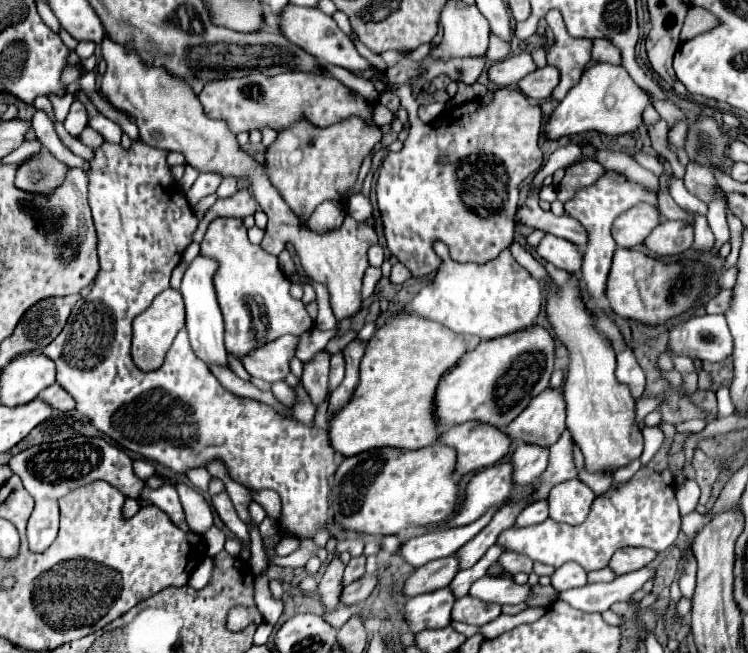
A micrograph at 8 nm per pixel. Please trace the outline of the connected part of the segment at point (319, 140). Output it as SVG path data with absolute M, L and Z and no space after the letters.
M352 116L350 120L340 120L328 128L314 128L308 120L298 120L290 128L282 128L276 140L264 150L264 164L270 182L282 192L290 208L308 220L318 204L326 200L344 202L350 198L352 186L358 180L358 172L364 156L382 140L382 128L374 122Z

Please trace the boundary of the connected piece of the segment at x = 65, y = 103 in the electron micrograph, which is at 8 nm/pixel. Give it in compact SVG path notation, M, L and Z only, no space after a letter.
M68 93L64 97L59 97L59 96L50 94L48 98L53 105L54 113L55 113L57 120L60 122L63 122L72 104L72 94Z

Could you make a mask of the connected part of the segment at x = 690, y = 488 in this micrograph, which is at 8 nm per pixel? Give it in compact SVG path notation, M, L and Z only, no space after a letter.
M686 480L686 484L676 492L676 496L678 496L678 504L680 504L680 514L686 516L686 514L694 512L694 506L698 504L700 488L694 480Z

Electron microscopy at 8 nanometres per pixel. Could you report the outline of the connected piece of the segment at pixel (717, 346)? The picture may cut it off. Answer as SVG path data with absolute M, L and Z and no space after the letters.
M694 316L670 330L668 350L676 356L690 356L720 362L732 354L732 336L724 316Z

